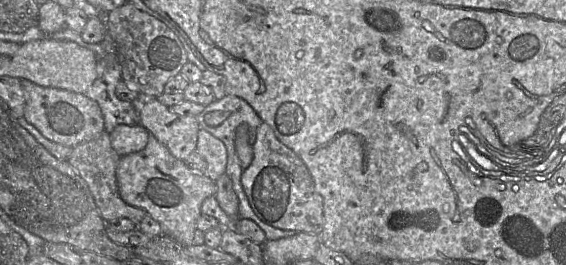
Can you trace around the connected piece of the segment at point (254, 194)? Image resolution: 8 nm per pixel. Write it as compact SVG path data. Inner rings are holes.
M263 122L256 131L253 160L241 176L242 186L256 216L281 230L320 235L324 226L323 197L316 192L310 172L301 158L281 143Z

